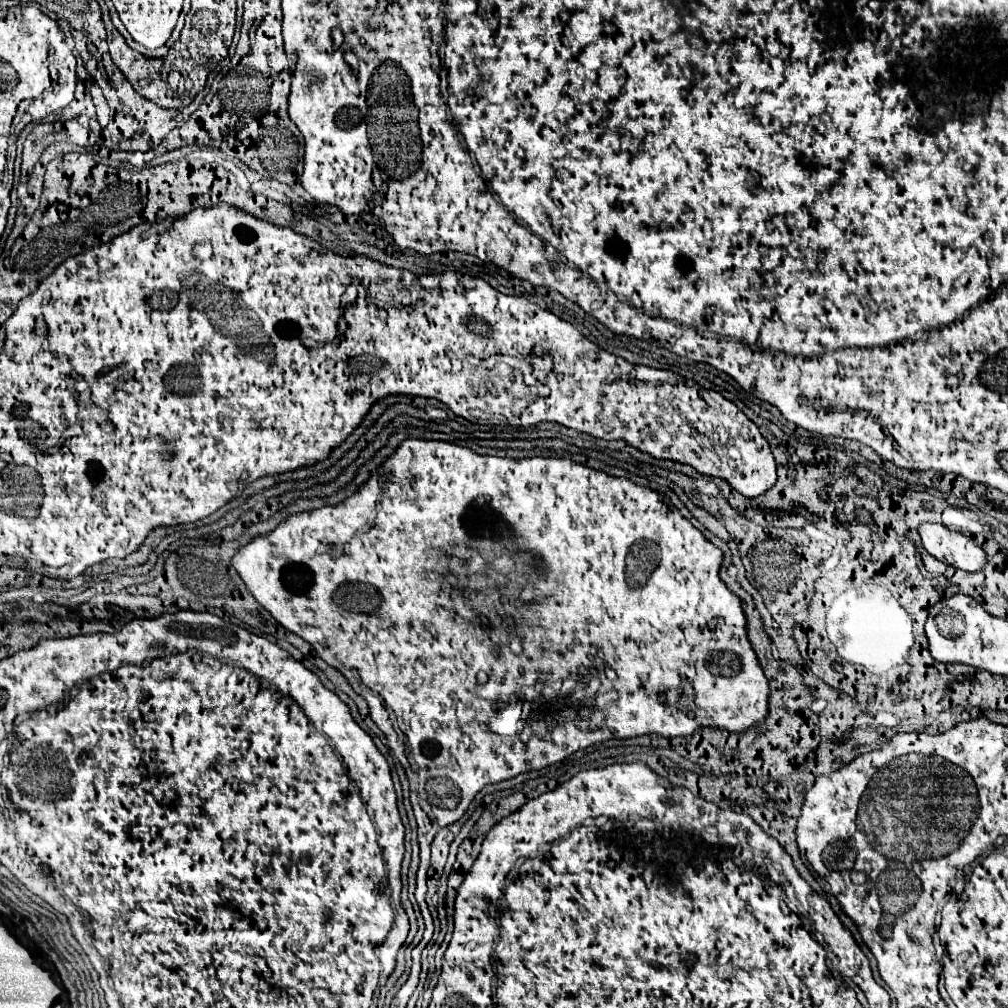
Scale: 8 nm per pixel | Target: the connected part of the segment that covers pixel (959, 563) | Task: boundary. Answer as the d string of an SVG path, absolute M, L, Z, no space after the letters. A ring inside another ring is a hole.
M925 523L919 527L925 549L939 561L961 571L981 571L987 565L987 553L971 537L951 531L945 525Z

